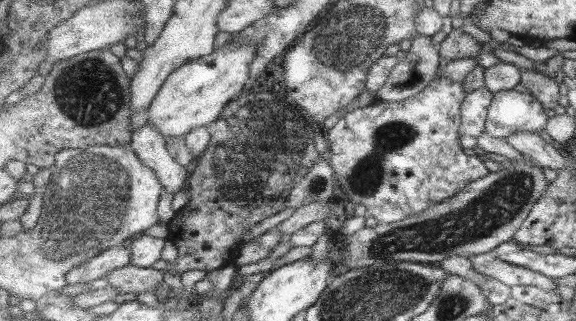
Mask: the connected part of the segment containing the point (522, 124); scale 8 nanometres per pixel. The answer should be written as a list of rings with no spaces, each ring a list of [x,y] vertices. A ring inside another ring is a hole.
[[[500,91],[495,95],[487,121],[490,135],[510,139],[521,131],[546,129],[550,115],[546,106],[533,94],[520,91]]]

